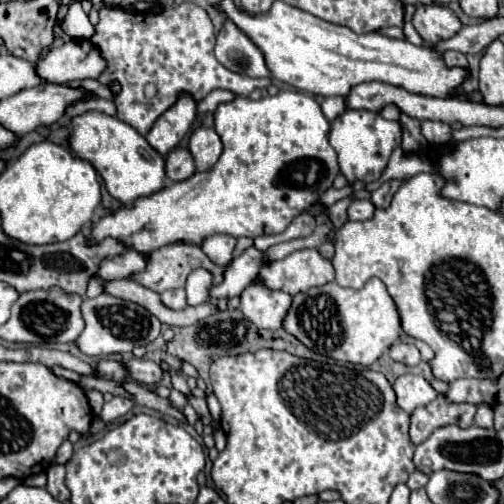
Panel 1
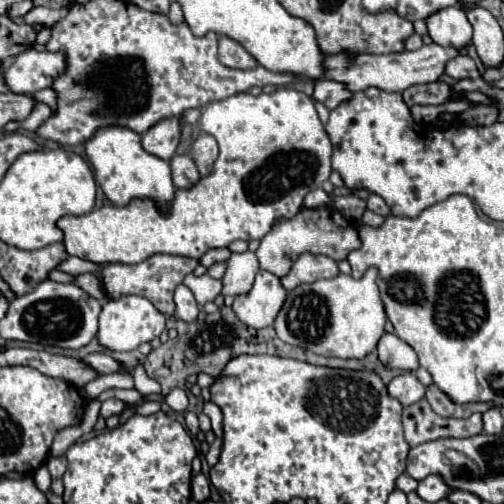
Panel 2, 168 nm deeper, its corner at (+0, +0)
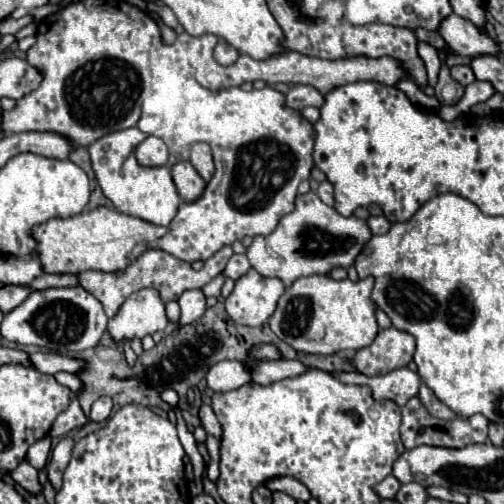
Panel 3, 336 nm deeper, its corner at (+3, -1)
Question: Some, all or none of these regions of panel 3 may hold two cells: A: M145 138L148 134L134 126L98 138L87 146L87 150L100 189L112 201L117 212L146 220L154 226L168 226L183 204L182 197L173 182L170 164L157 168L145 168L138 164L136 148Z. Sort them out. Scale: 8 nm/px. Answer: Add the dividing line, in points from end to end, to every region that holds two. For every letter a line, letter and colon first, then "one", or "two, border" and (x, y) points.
A: one

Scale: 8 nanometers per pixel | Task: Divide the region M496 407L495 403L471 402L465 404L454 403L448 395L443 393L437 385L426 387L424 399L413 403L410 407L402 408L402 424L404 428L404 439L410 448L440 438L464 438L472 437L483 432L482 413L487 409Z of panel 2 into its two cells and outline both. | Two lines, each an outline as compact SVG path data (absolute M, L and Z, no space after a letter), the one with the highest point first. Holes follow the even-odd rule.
M432 384L426 387L426 401L431 405L431 409L441 417L449 418L467 418L473 413L484 413L487 409L496 407L495 403L486 402L471 402L465 404L454 403L448 395L443 393L437 385Z
M426 398L402 408L402 424L410 448L435 439L472 437L483 432L481 413L467 418L441 417L431 409Z

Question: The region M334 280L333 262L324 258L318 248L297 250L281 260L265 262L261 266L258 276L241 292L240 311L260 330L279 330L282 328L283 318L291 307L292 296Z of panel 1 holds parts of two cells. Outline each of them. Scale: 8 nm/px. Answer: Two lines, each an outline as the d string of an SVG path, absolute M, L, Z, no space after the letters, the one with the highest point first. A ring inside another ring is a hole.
M318 248L294 251L281 260L265 262L258 276L265 286L295 296L326 283L334 282L335 269L332 260L320 254Z
M257 276L241 292L240 311L260 330L279 330L291 302L291 295L269 289L260 276Z

